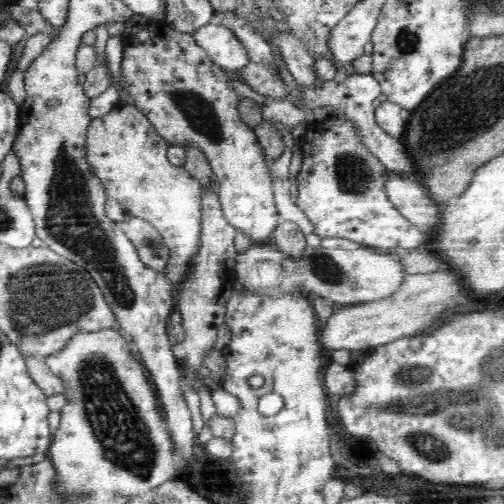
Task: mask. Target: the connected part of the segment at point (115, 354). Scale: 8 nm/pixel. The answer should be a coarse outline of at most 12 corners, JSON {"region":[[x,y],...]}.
{"region":[[117,330],[45,358],[62,379],[59,492],[177,478],[144,368]]}

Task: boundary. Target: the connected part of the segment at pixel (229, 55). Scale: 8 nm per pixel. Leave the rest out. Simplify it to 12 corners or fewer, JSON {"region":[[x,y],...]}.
{"region":[[208,23],[193,37],[229,73],[251,60],[234,31]]}

